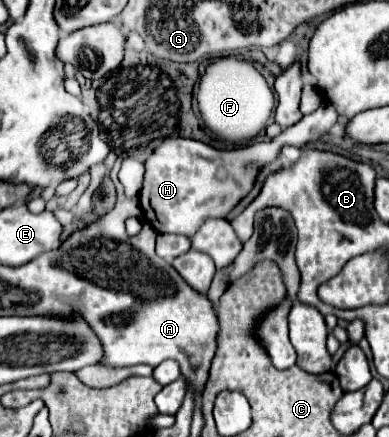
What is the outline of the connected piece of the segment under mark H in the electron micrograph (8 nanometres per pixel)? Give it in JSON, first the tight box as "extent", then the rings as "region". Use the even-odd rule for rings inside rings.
{"extent":[140,102,338,238],"region":[[[324,102],[314,114],[286,128],[270,142],[256,142],[236,150],[216,150],[192,138],[166,138],[144,162],[146,174],[140,190],[140,208],[144,220],[160,234],[184,234],[192,238],[206,218],[226,218],[232,208],[254,188],[262,166],[276,160],[284,146],[306,148],[328,134],[338,122],[334,106]]]}

